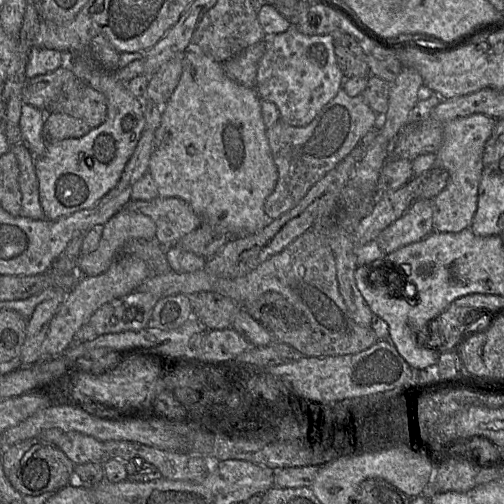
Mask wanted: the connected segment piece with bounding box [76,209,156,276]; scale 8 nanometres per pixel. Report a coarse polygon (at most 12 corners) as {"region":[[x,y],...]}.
{"region":[[122,209],[97,249],[77,259],[82,276],[109,269],[128,240],[152,240],[149,216]]}

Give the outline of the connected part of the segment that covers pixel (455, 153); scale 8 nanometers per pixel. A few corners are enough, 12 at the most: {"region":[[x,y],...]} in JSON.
{"region":[[475,113],[443,126],[433,231],[471,226],[496,121]]}

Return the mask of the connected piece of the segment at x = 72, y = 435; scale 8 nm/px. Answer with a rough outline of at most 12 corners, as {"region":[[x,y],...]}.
{"region":[[75,431],[58,448],[75,465],[103,464],[103,442]]}

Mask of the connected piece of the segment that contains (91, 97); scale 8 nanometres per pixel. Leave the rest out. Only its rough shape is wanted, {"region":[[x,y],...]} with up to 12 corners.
{"region":[[78,77],[62,86],[46,113],[65,113],[91,128],[107,99]]}

